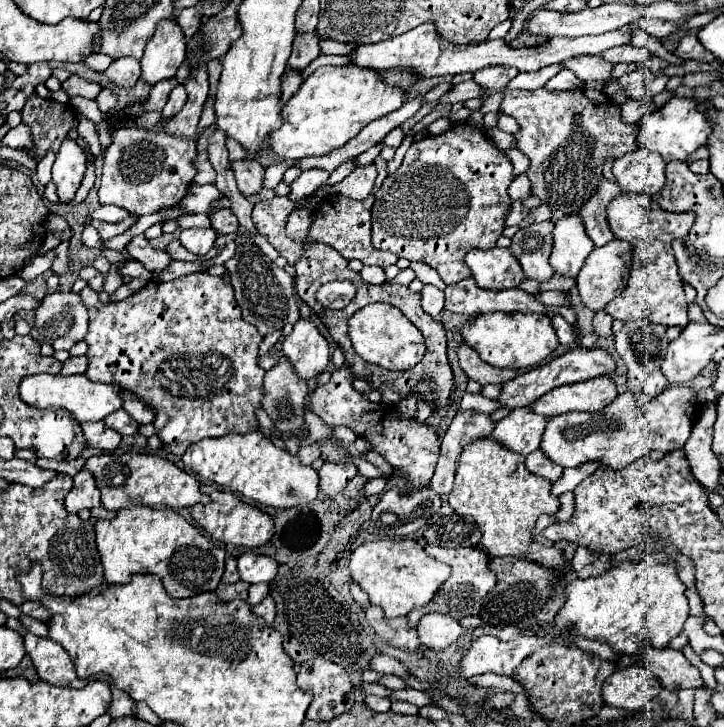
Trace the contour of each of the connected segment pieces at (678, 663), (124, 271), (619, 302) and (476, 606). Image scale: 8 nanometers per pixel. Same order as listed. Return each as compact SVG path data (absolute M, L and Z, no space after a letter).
M642 646L642 660L650 672L658 676L666 690L696 690L704 686L698 668L694 668L682 652L672 650L670 646L662 650L654 650L654 646Z
M128 260L126 264L122 264L118 268L120 268L120 274L128 276L128 278L146 278L146 280L152 278L152 274L146 272L146 268L140 262L134 262L134 260Z
M622 192L614 202L606 208L606 220L610 230L618 240L626 240L634 248L632 270L626 288L618 294L608 306L606 312L622 322L632 322L640 318L648 318L662 326L678 326L684 328L688 324L688 302L684 296L682 280L678 276L678 266L672 254L672 240L686 236L694 218L692 214L674 214L662 210L654 198L646 194L630 194Z
M426 546L426 552L442 562L446 562L450 568L452 568L452 574L450 578L440 586L440 590L434 594L434 598L418 608L418 610L412 610L408 614L408 622L410 626L414 628L420 620L422 614L428 614L428 612L442 612L442 614L452 614L454 620L460 620L464 616L474 616L476 610L480 612L480 606L482 606L482 598L490 592L490 588L494 588L496 584L496 578L494 578L494 572L488 568L488 554L482 550L482 548L452 548L452 550L446 550L446 548L440 548L440 546Z

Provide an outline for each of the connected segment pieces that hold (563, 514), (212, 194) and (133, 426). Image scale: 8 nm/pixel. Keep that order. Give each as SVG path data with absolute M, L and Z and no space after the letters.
M572 492L562 493L558 496L558 500L560 500L560 508L555 517L560 521L568 521L574 514L574 494Z
M191 184L181 201L181 206L189 214L206 213L210 204L223 196L214 184L203 186Z
M116 410L116 414L110 414L110 418L106 418L104 422L106 422L108 428L118 430L122 436L138 434L138 428L140 428L140 424L134 422L130 418L130 414L126 414L126 410Z

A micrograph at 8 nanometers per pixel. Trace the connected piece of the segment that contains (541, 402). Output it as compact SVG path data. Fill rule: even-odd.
M600 376L586 382L558 386L530 404L530 412L542 416L558 416L572 410L598 412L616 398L616 386L608 376Z

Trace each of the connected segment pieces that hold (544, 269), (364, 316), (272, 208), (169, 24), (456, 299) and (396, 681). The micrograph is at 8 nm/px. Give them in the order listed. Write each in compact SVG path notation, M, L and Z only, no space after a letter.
M552 222L530 224L528 228L520 228L512 238L512 254L522 264L522 270L532 280L548 280L554 270L548 264L548 256L552 252Z
M368 304L360 308L348 322L348 336L354 352L368 363L387 370L401 371L415 366L424 352L424 338L420 330L394 306L390 304Z
M276 196L270 200L258 202L252 210L252 220L254 220L256 230L268 238L268 242L278 250L280 256L288 260L290 266L294 266L304 252L302 246L290 240L284 230L292 208L294 206L288 200L288 196Z
M176 18L162 20L158 24L158 32L154 32L152 40L146 44L142 64L142 78L148 84L156 84L160 80L172 78L178 66L186 58L186 40L184 32L178 26Z
M474 278L460 280L446 286L446 310L466 316L486 314L486 312L538 312L548 314L546 306L534 300L532 294L510 288L510 290L482 290L476 286Z
M383 675L378 683L391 690L398 690L407 687L405 681L401 677L395 675Z

